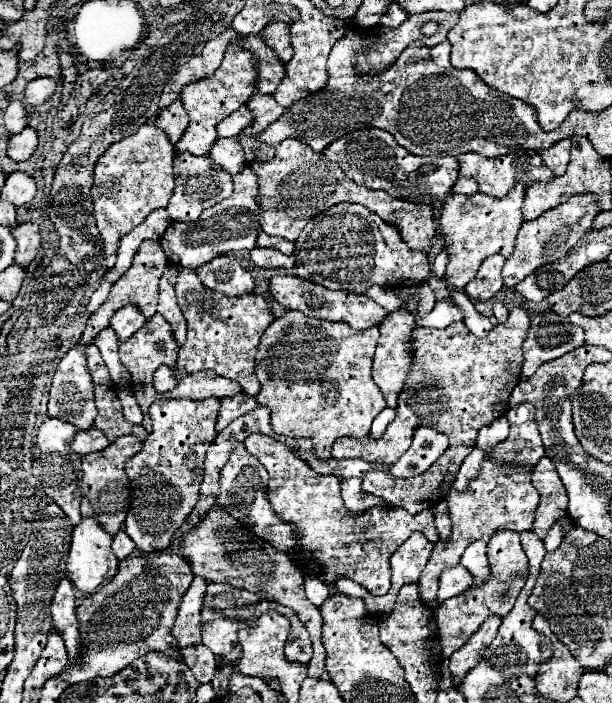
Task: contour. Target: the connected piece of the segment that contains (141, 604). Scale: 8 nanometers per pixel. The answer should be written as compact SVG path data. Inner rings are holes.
M156 552L156 556L128 556L128 560L120 562L120 570L116 572L116 576L100 586L92 596L84 598L78 606L78 620L80 620L80 632L84 636L84 664L80 664L80 668L72 668L68 666L58 678L68 680L68 682L86 682L92 680L96 676L114 676L120 670L128 668L136 658L142 658L148 652L162 652L174 660L182 662L182 654L178 648L176 638L172 636L172 626L178 614L178 606L180 600L184 596L184 592L190 588L194 580L192 568L188 564L188 560L184 560L184 556L180 554L172 554L172 552Z

